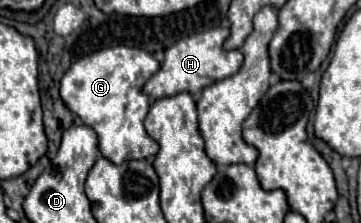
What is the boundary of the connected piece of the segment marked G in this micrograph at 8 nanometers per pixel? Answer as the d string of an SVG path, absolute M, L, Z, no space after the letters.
M116 45L78 59L60 81L60 95L64 103L86 125L94 127L102 155L116 165L130 159L152 159L158 153L158 143L144 129L144 119L152 101L142 93L144 83L158 69L160 63L148 51Z

